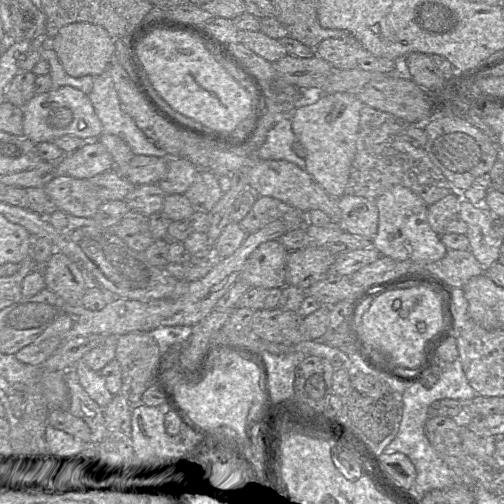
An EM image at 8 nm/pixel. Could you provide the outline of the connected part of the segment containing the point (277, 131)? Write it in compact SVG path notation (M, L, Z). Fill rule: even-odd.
M291 116L279 120L268 132L265 142L257 150L257 158L264 160L286 160L306 170L305 159L292 149L295 134L292 130Z

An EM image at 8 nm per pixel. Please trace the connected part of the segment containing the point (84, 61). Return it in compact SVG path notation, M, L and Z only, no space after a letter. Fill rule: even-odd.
M74 22L60 28L58 34L49 40L60 63L72 77L102 74L114 61L115 38L102 26L88 22Z

